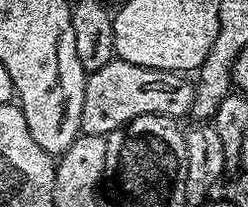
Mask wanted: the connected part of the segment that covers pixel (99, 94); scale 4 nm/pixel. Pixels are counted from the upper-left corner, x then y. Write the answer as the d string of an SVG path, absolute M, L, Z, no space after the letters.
M114 57L106 65L102 65L102 69L87 76L84 84L81 132L106 137L143 115L169 115L170 118L179 120L180 115L187 116L191 112L195 92L193 80L187 74L130 65L126 60Z

